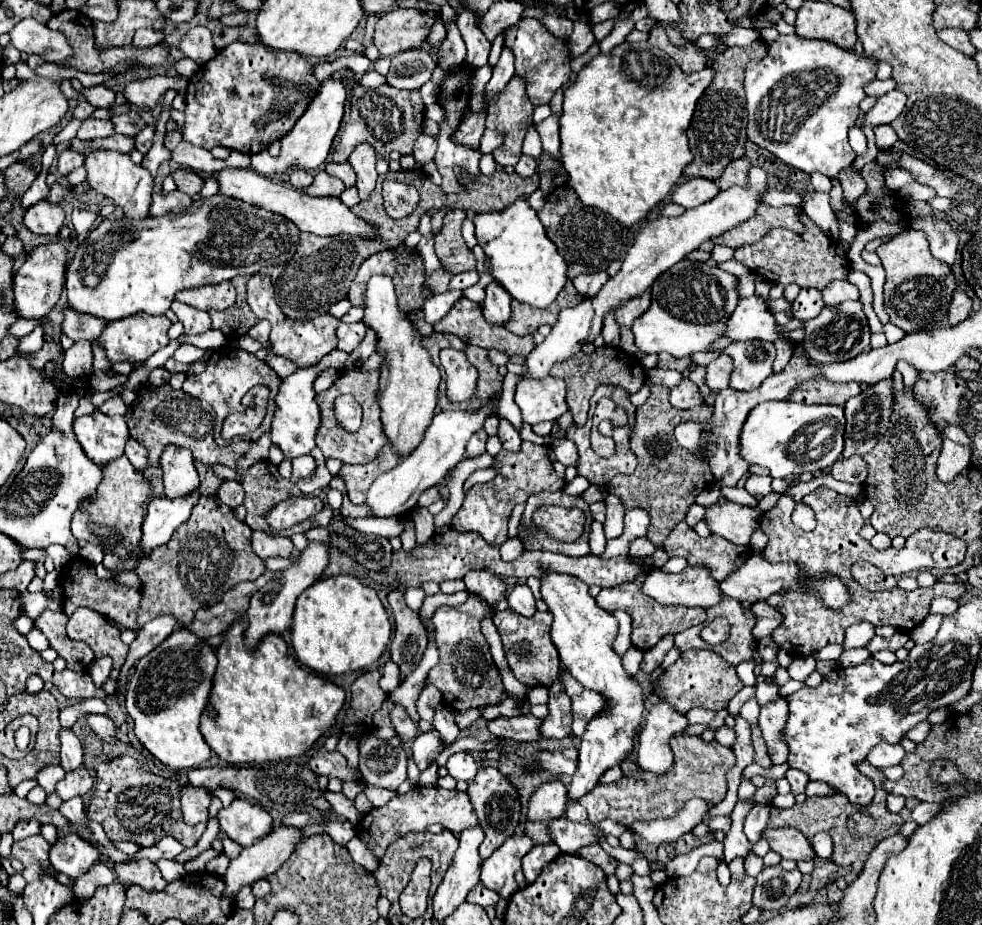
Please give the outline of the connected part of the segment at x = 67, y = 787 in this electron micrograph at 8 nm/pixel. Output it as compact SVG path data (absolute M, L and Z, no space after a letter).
M80 767L76 771L66 773L66 777L56 783L56 793L66 801L76 795L86 795L92 789L92 783L94 781L92 781L90 773L84 767Z

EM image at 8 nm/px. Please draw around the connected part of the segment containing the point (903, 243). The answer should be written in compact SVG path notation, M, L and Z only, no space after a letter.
M906 229L882 243L876 253L886 269L884 307L890 315L890 323L906 333L928 331L932 325L948 325L948 303L952 301L958 285L950 265L930 253L926 235L916 229Z

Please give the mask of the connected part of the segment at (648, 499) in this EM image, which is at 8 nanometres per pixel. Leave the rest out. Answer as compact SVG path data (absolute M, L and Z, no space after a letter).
M650 385L650 397L644 405L636 409L636 427L632 431L630 447L636 451L638 467L632 475L616 475L608 485L608 493L614 493L622 499L624 509L642 507L650 513L652 523L648 529L648 539L656 543L656 551L652 553L654 565L660 569L670 559L664 551L664 539L672 533L674 525L686 517L688 507L694 503L696 495L704 491L714 481L712 471L708 471L708 463L704 463L702 455L696 455L684 447L680 447L674 441L674 429L680 423L696 421L696 423L708 423L712 411L706 405L682 411L670 405L666 387Z

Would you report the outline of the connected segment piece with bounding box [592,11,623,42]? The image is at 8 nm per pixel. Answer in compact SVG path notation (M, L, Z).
M622 11L619 14L610 20L605 22L601 22L598 24L592 24L592 31L594 33L596 41L600 42L604 37L606 37L612 30L614 24L618 21L618 19L623 15Z

